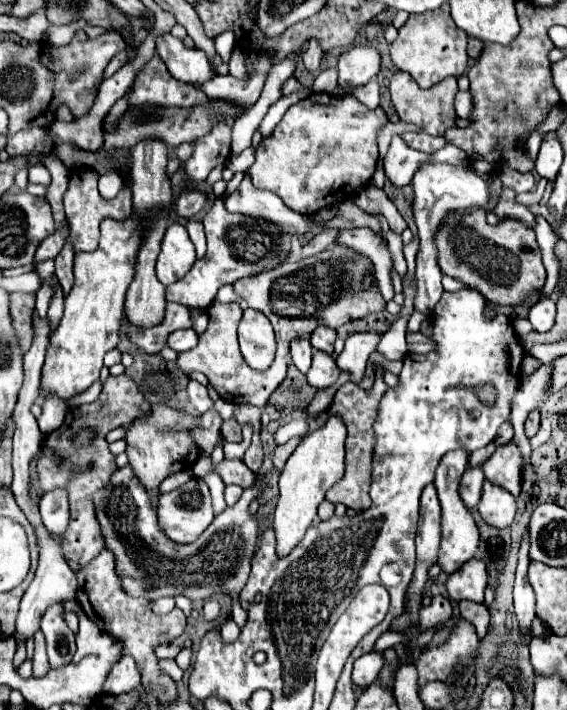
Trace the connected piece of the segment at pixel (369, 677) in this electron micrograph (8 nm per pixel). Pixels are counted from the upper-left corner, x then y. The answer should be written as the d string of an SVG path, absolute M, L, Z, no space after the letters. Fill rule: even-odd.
M377 651L365 653L361 659L353 663L353 683L359 687L369 687L377 679L383 663L385 663L383 653Z

